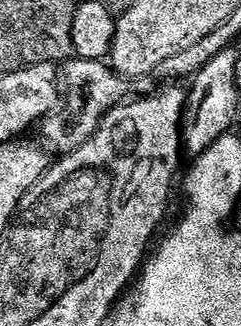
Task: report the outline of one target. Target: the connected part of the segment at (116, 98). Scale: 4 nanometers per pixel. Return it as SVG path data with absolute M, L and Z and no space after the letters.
M70 58L60 65L59 72L64 87L65 84L69 87L69 93L66 96L64 93L60 107L40 121L39 129L58 148L58 153L68 154L93 137L105 115L130 95L128 92L131 84L124 76L114 72L105 60Z

